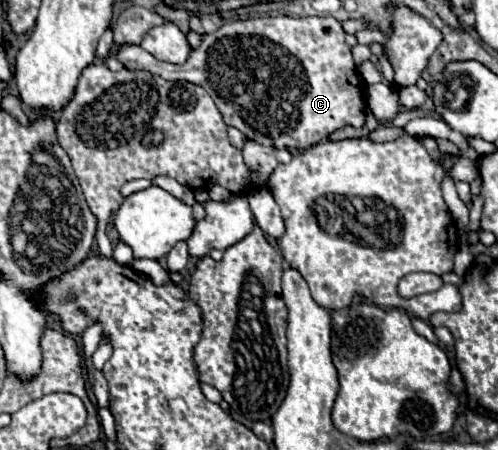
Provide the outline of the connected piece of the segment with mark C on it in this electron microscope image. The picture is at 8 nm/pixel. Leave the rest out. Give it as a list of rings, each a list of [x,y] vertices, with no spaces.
[[[267,16],[253,20],[237,20],[223,24],[217,32],[205,34],[201,44],[191,50],[185,64],[169,64],[155,60],[141,46],[121,46],[117,58],[129,70],[147,70],[161,76],[163,80],[185,80],[199,84],[209,92],[225,124],[235,126],[255,142],[271,144],[275,148],[287,148],[303,152],[313,144],[327,140],[327,136],[339,128],[365,126],[365,84],[357,72],[351,48],[345,42],[345,30],[333,16],[313,18],[289,18],[289,16]]]

